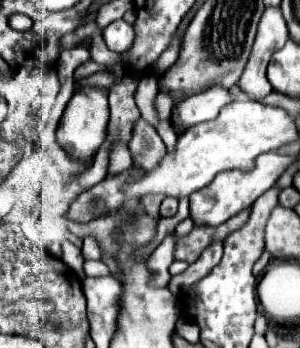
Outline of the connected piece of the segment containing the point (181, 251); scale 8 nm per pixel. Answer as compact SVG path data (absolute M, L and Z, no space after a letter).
M243 209L241 213L231 217L219 227L193 227L193 231L183 237L183 239L175 239L177 247L175 247L175 257L179 261L187 261L187 263L195 263L199 259L199 255L213 243L213 241L223 241L229 234L236 231L247 223L249 219L249 209Z

